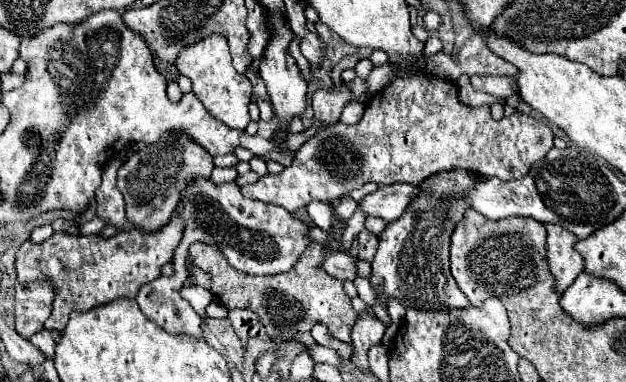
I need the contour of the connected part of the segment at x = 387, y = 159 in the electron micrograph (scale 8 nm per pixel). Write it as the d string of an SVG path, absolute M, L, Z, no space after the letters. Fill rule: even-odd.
M400 70L394 80L372 96L366 106L362 120L354 126L332 126L306 144L302 144L296 152L296 160L284 168L282 174L266 174L254 184L242 186L242 194L252 200L270 202L276 206L286 208L288 212L298 212L306 208L310 202L334 202L342 196L348 196L352 190L362 188L366 182L376 184L420 184L422 180L430 178L432 174L460 168L484 178L500 178L500 180L516 180L528 174L530 166L540 160L552 148L554 134L552 130L538 122L532 116L522 112L514 112L502 120L492 120L490 106L484 104L480 108L468 108L458 100L456 84L444 82L430 72L416 72L416 70Z

